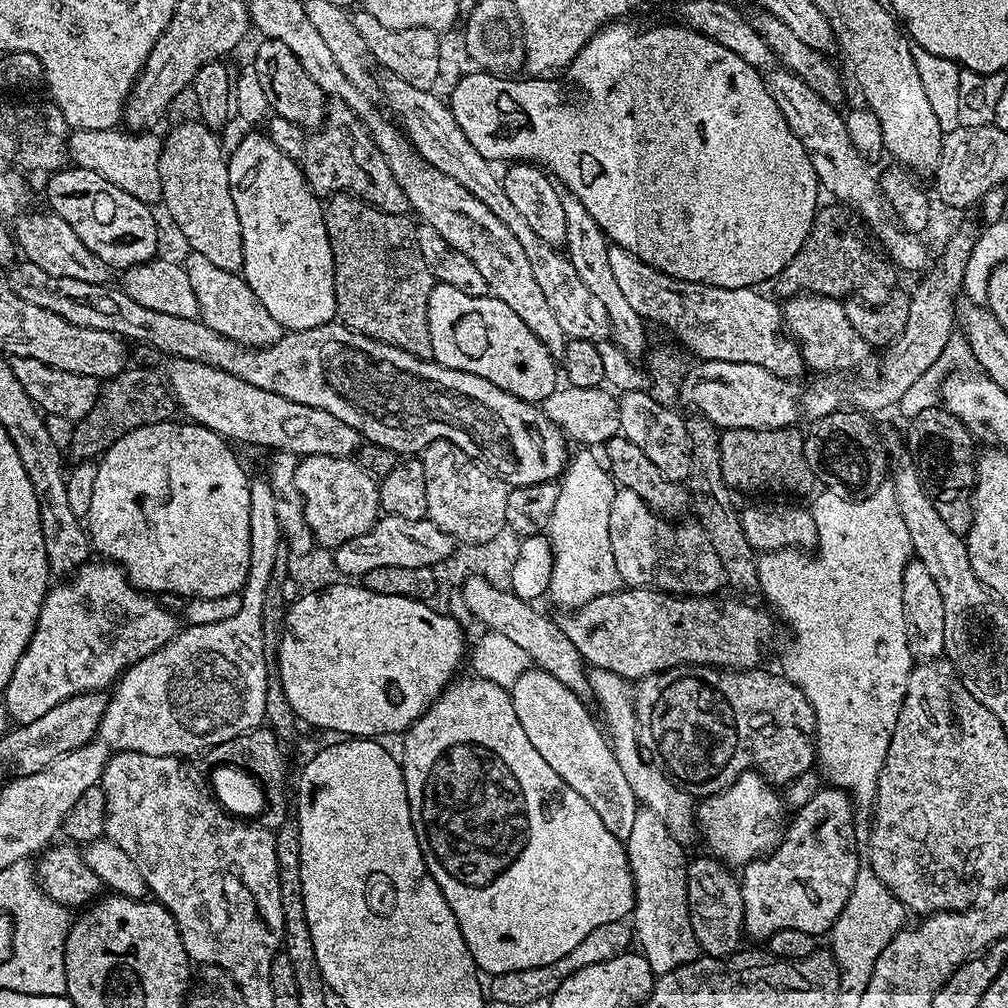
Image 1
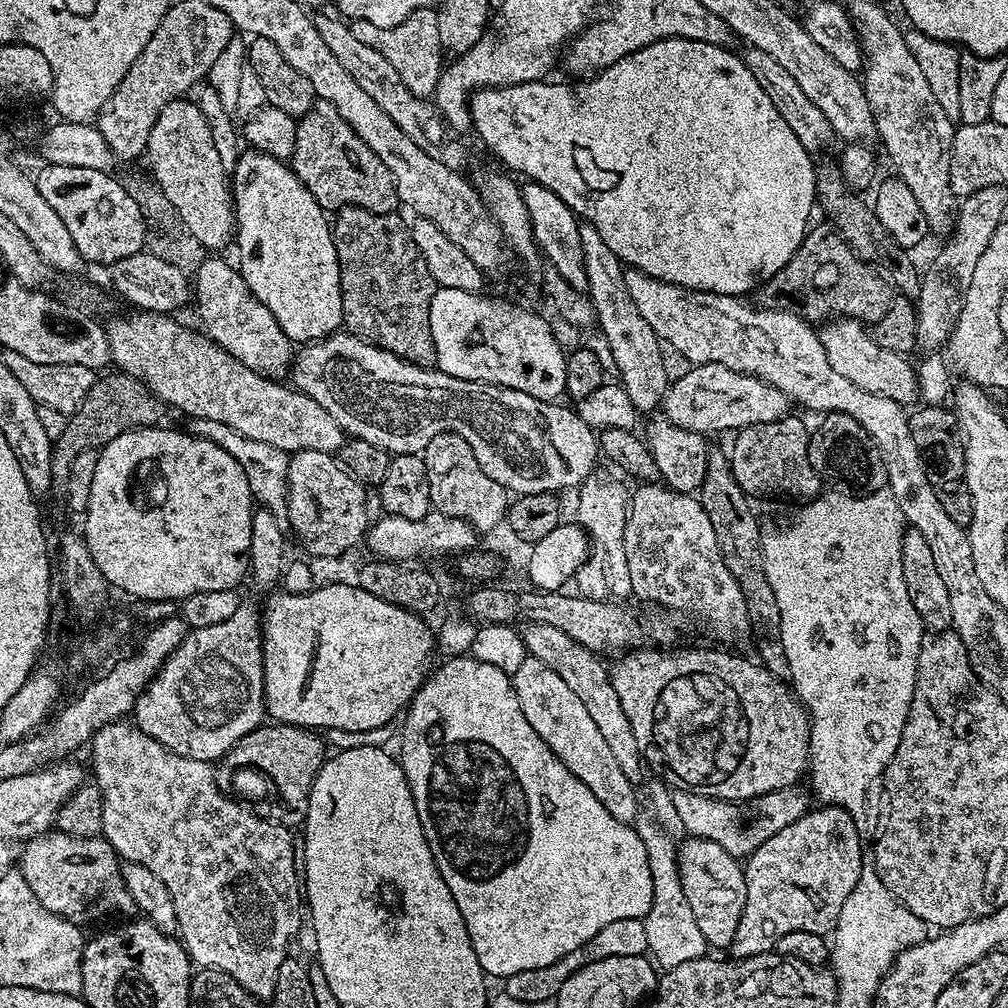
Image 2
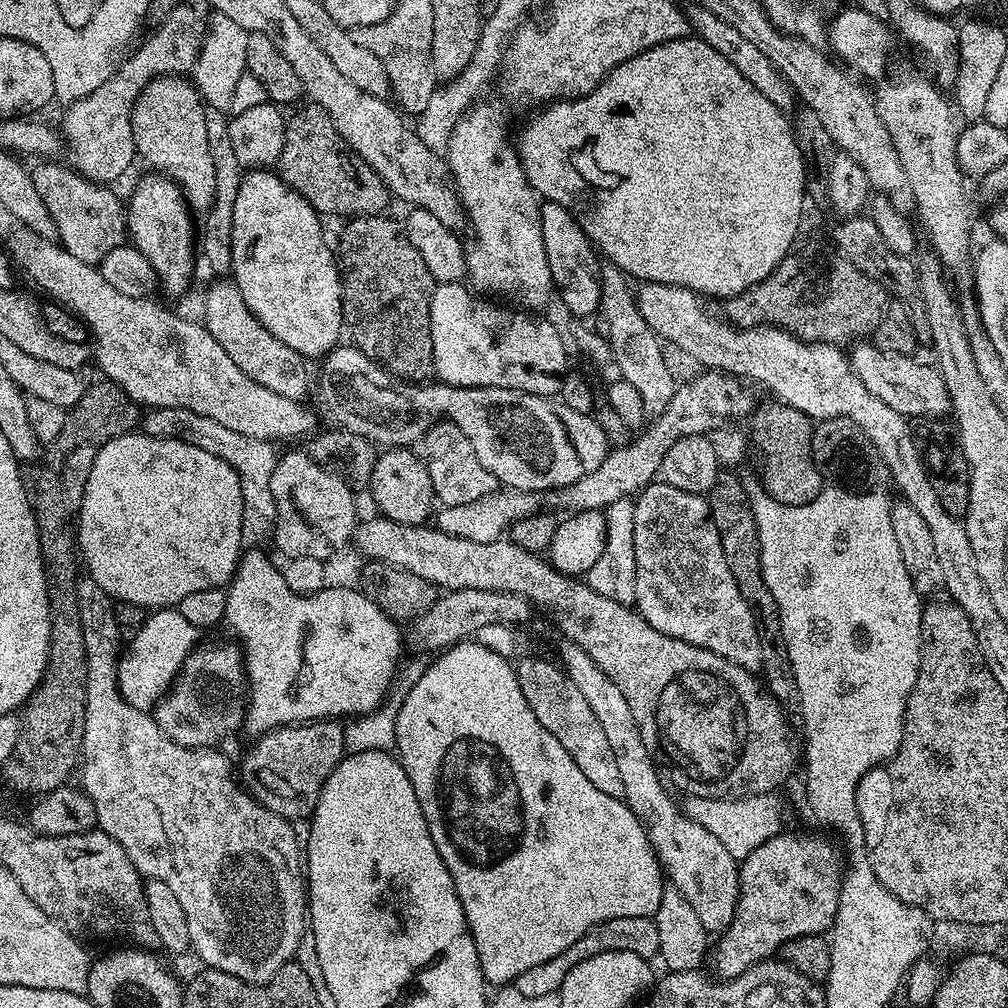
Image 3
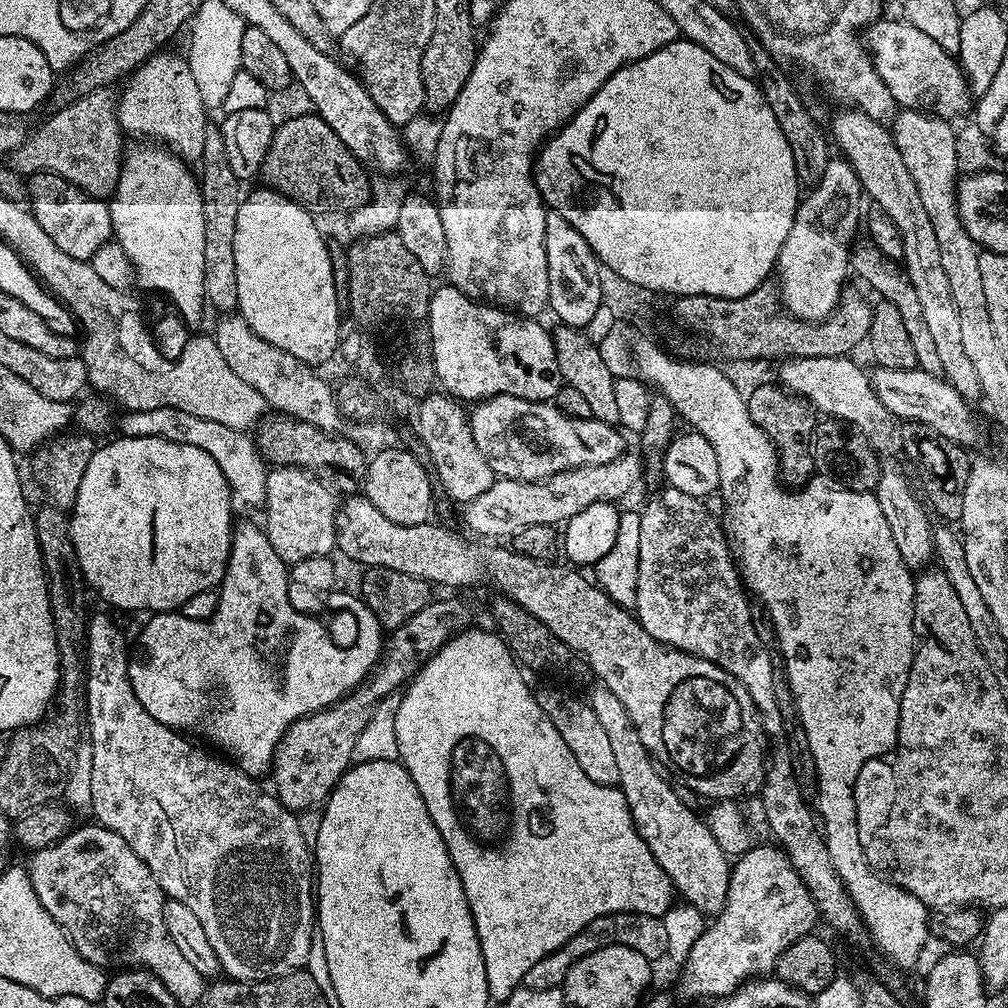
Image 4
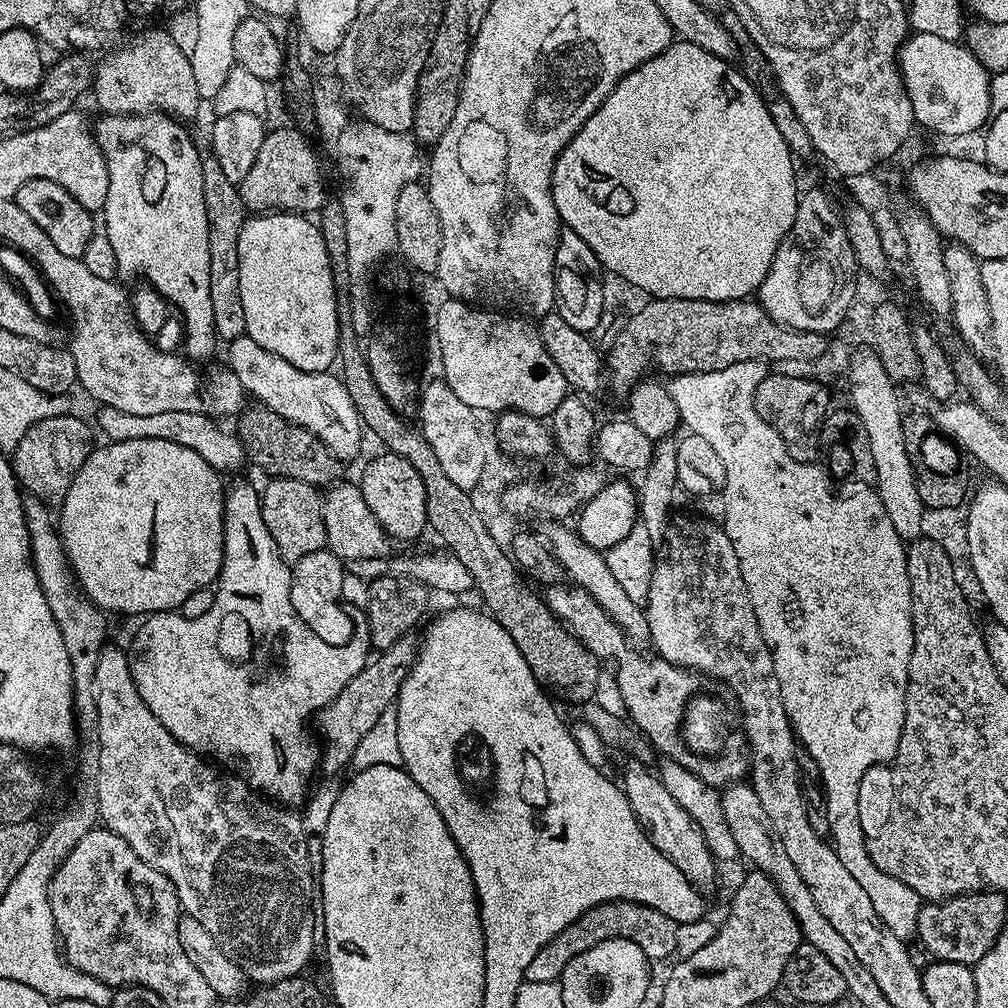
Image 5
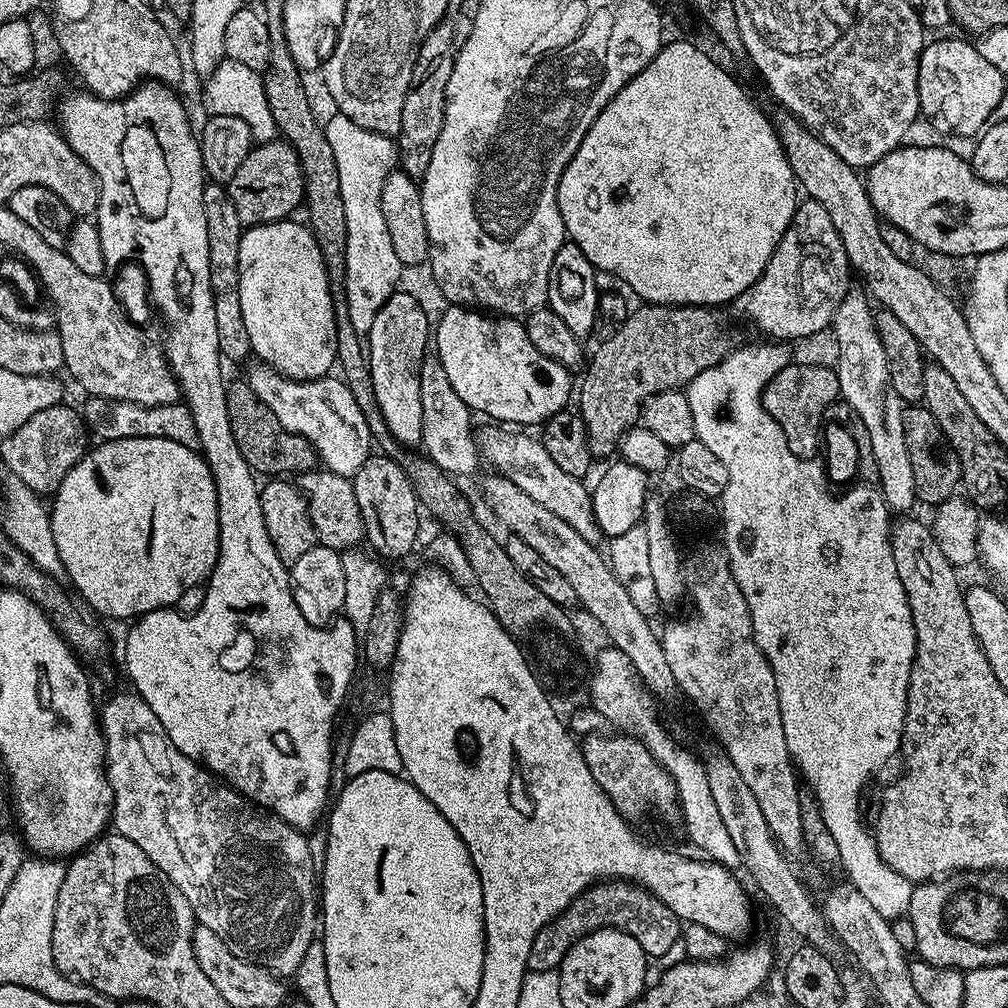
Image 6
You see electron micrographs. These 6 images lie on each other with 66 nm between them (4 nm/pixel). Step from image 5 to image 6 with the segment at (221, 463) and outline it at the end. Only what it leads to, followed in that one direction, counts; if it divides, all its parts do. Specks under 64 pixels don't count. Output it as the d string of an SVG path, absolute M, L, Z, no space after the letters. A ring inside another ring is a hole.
M88 396L82 408L82 424L97 437L97 441L122 438L170 438L170 442L182 442L182 446L199 449L198 430L194 430L194 418L182 402L162 406L142 406L138 402L126 402L102 396Z

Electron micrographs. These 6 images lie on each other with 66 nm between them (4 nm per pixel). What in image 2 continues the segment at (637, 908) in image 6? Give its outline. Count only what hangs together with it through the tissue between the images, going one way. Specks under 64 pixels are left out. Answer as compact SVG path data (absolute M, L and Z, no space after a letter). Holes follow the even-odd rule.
M618 918L618 922L609 922L607 926L602 926L590 942L582 942L578 950L570 950L566 958L558 958L558 962L550 962L550 966L538 966L534 970L518 970L518 974L510 974L503 977L503 995L510 998L518 998L518 1002L552 1002L555 1001L558 990L562 990L562 985L566 983L566 978L582 966L590 962L602 962L602 958L626 958L627 956L642 956L648 952L648 942L646 940L646 926L643 920L634 918Z

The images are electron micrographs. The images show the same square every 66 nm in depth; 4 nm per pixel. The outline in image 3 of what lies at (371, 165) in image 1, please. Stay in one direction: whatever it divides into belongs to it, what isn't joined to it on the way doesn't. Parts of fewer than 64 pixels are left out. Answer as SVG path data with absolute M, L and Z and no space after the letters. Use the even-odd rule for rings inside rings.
M311 102L305 103L305 108L297 107L296 113L287 117L285 126L285 144L278 161L278 175L284 183L292 187L302 196L304 201L318 214L326 216L344 216L352 218L357 215L381 215L388 202L392 200L391 192L386 187L380 175L360 155L349 146L338 134L333 120L322 106Z

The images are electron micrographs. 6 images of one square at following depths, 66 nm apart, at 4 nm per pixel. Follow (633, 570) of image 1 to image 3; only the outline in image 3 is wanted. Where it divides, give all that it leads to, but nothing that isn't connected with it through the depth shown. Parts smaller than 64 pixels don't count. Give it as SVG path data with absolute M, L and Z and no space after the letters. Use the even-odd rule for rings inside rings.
M663 482L641 488L634 500L634 605L642 619L667 636L702 646L748 672L761 671L762 647L754 626L754 616L726 564L722 538L711 514L711 506L699 492L678 490Z

